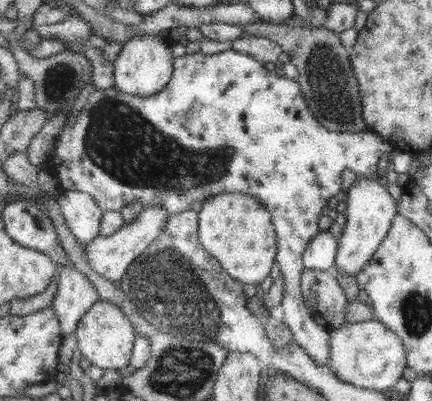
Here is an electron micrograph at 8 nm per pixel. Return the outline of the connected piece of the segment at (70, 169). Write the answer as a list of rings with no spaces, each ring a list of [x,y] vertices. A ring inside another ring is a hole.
[[[233,49],[217,53],[215,55],[203,55],[200,51],[197,53],[185,54],[177,57],[174,61],[174,77],[171,83],[167,85],[163,92],[157,95],[141,97],[123,93],[114,87],[103,90],[95,90],[87,99],[87,103],[81,109],[80,114],[74,124],[65,125],[57,135],[54,150],[48,155],[48,162],[43,168],[59,177],[62,183],[62,189],[77,190],[91,194],[95,201],[101,206],[103,211],[121,211],[127,204],[141,203],[145,206],[152,205],[161,209],[166,209],[170,215],[175,212],[191,210],[191,205],[197,201],[204,202],[213,196],[239,192],[251,194],[253,197],[259,198],[263,205],[271,212],[274,224],[278,233],[278,257],[277,262],[280,266],[280,275],[285,280],[284,299],[281,303],[284,310],[284,322],[291,328],[294,335],[294,341],[297,342],[307,353],[322,365],[331,366],[331,336],[326,326],[318,322],[310,309],[307,307],[306,300],[302,291],[302,273],[305,271],[304,253],[307,246],[312,242],[319,232],[319,216],[321,209],[327,207],[329,199],[341,193],[343,189],[343,171],[349,169],[355,173],[357,177],[366,177],[371,173],[379,173],[379,159],[381,155],[392,153],[395,148],[391,146],[386,139],[379,135],[375,130],[367,129],[359,133],[337,133],[327,129],[322,122],[314,116],[303,96],[300,84],[297,79],[285,79],[279,77],[275,73],[271,73],[263,62],[255,60],[249,54],[240,53]]]

